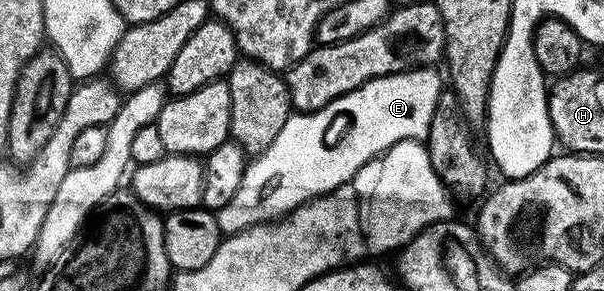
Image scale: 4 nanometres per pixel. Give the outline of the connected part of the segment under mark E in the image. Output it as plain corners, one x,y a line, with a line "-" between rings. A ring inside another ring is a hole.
423,67
389,73
387,77
377,77
364,83
359,89
328,103
315,113
295,112
291,115
284,127
280,127
280,135
272,139
272,147
257,154
247,164
240,191
236,191
232,203
217,210
218,225
223,234
273,223
307,201
323,197
325,193
348,183
348,179
352,179
364,163
396,143
426,138
432,123
432,111
436,111
436,99
440,99
444,92
444,77
438,71
434,67
-
341,113
350,116
350,126
343,131
339,141
329,145
326,132

